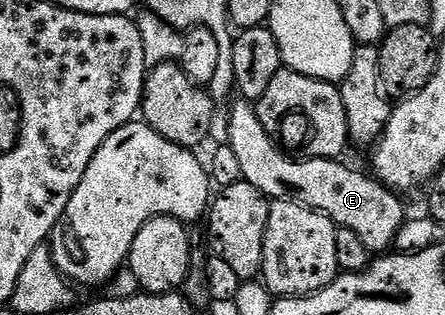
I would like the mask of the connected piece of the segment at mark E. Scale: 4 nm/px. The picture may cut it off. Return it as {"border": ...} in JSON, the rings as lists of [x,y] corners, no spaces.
{"border":[[[240,98],[228,112],[229,136],[227,144],[234,150],[242,166],[244,180],[267,196],[269,201],[289,200],[328,216],[337,228],[354,230],[369,254],[384,254],[395,245],[396,235],[404,225],[404,204],[393,189],[380,183],[375,175],[356,168],[347,168],[339,159],[314,160],[289,154],[261,128],[255,107]]]}

